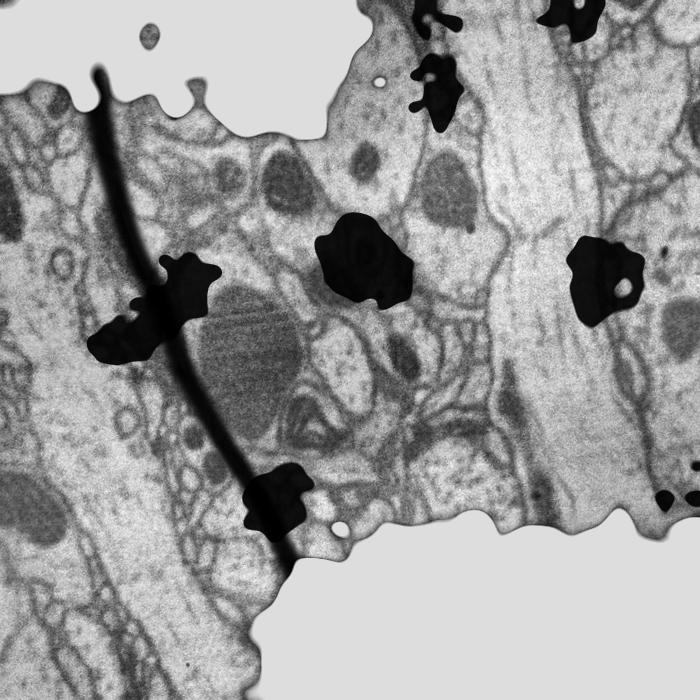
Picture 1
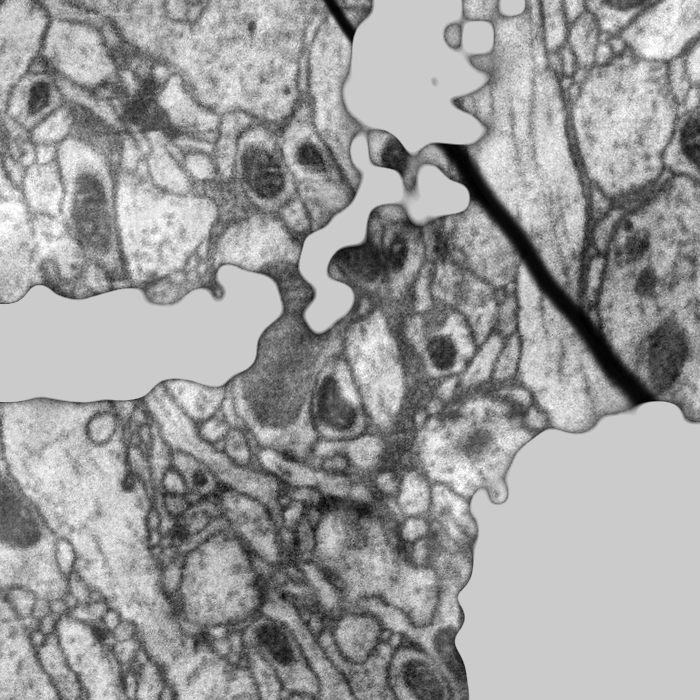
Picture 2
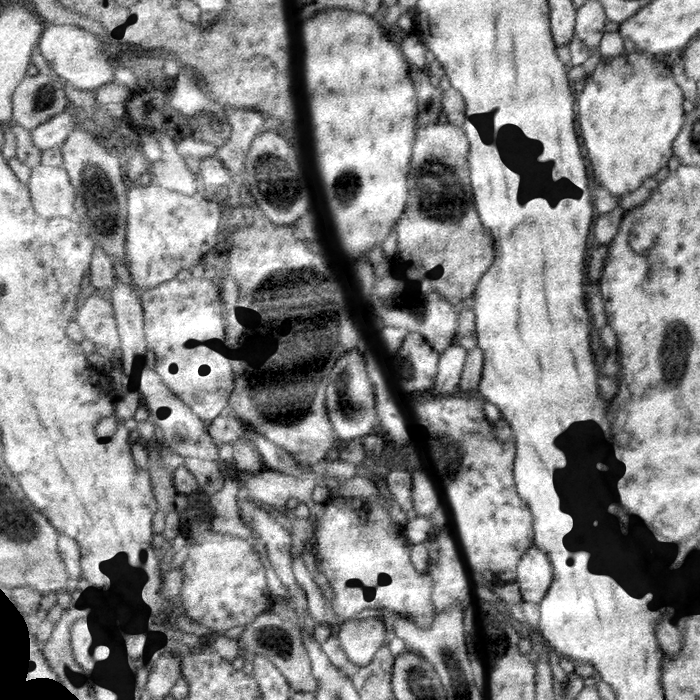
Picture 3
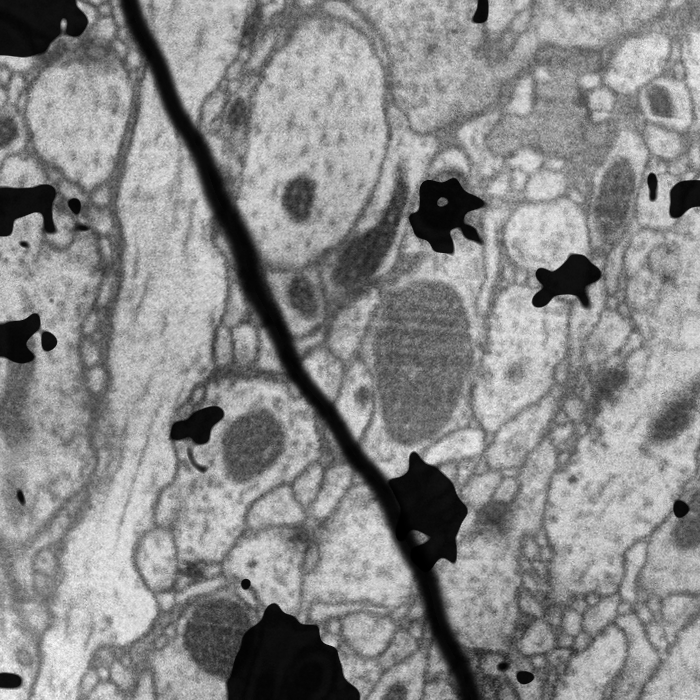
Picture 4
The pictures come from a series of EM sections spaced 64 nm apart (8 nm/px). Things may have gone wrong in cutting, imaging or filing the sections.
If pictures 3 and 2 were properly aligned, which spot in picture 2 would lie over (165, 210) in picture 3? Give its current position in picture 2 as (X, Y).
(154, 208)

